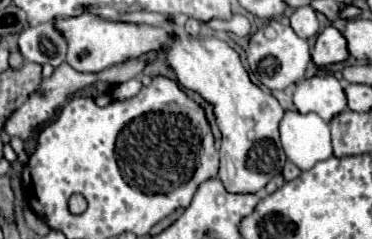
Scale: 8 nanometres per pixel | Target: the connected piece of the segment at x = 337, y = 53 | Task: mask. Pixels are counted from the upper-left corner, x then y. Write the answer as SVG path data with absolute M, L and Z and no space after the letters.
M333 25L325 27L317 35L315 51L313 51L313 63L317 65L331 65L331 63L341 63L349 59L349 49L343 33L335 29Z

